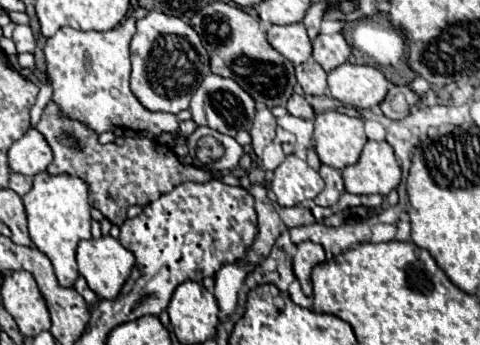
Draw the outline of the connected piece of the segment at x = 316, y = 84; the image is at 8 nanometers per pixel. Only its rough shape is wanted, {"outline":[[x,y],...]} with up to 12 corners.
{"outline":[[308,60],[296,66],[296,78],[310,96],[326,94],[324,68]]}

